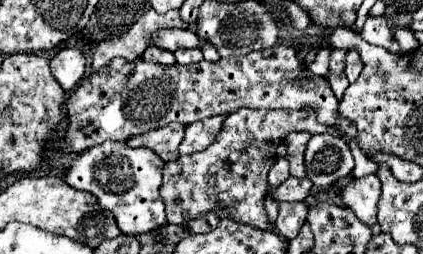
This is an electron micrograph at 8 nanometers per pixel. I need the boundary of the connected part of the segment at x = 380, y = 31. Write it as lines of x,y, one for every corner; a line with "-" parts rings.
368,17
366,25
362,29
362,37
366,39
366,42
383,47
391,53
399,52
399,45
384,17

